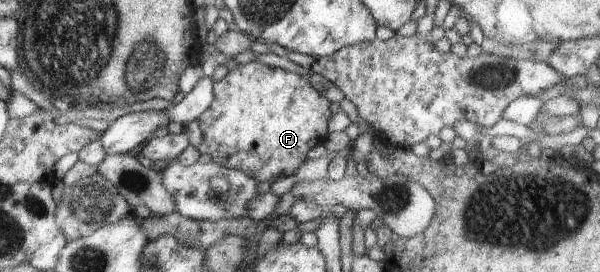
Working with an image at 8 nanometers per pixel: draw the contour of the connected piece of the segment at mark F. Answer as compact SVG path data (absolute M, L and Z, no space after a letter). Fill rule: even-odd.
M253 61L241 64L238 68L229 71L221 81L214 83L213 91L215 99L213 99L211 105L203 111L196 120L187 123L182 132L187 136L189 146L198 149L201 154L209 153L213 162L219 163L219 165L223 165L223 167L227 167L227 169L243 171L243 173L247 173L249 177L253 177L253 179L259 183L265 181L273 182L283 177L293 176L293 173L299 169L299 165L305 161L307 152L316 145L323 144L327 134L330 132L327 125L329 119L331 119L331 116L334 114L329 108L330 102L325 97L321 96L321 94L319 95L315 88L309 83L308 78L297 75L296 73L291 73L277 67L269 67L263 63Z

